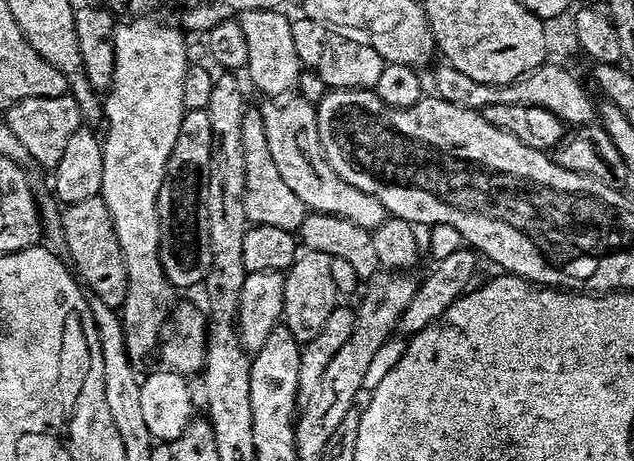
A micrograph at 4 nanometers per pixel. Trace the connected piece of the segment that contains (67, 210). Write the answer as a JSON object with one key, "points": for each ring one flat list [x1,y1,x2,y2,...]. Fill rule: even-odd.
{"points":[[92,196,83,198,83,202,64,205,61,233,65,236,64,251,69,251,68,263,84,291,108,308,120,309,129,293,127,266,123,262,123,250,115,234,111,210,107,210,104,200,100,196]]}

